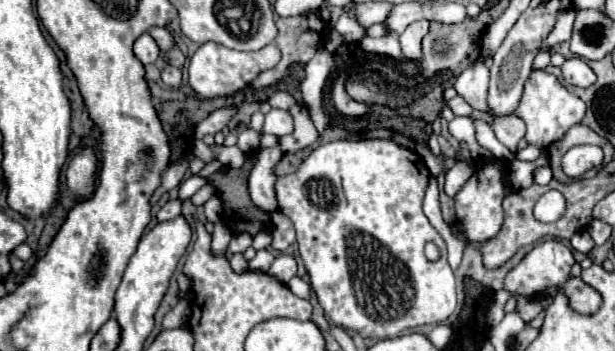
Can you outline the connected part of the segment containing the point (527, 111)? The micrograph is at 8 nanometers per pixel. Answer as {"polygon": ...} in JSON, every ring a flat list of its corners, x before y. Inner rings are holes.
{"polygon":[[533,69,533,73,529,75,529,79,525,81,525,91,523,91,523,97,519,101,519,107,515,109,515,115,521,117,527,125,527,141,529,145,535,145,535,147,547,147,551,145,553,141,561,139,565,135,565,131,575,125,575,123,581,123,583,115,585,115,585,103,569,93,557,77,549,75,547,71,539,71,539,69]]}

